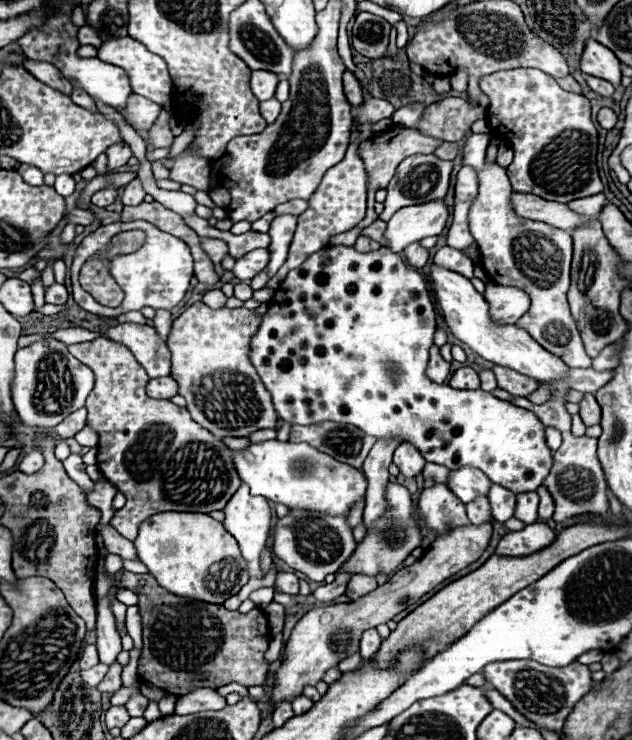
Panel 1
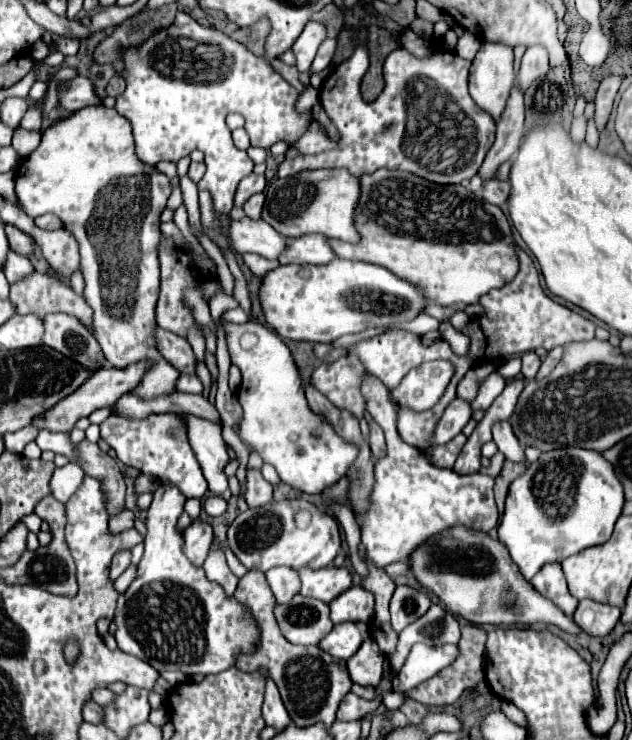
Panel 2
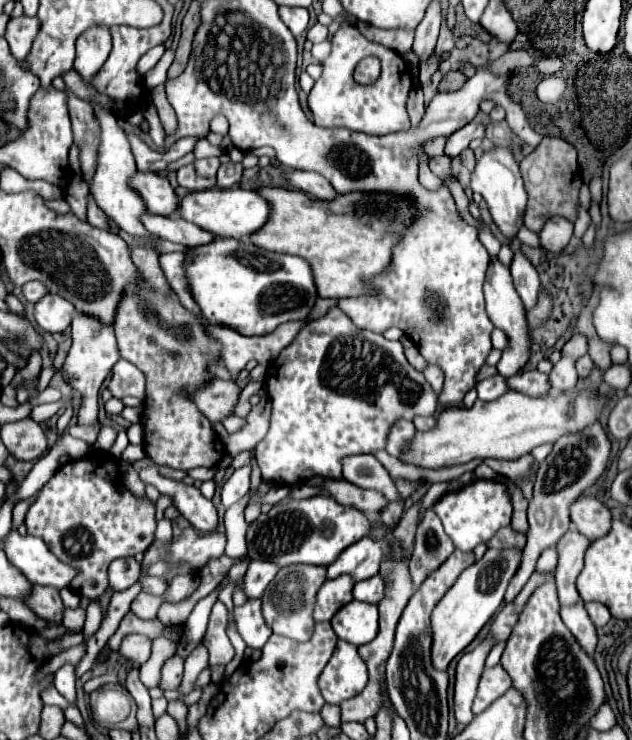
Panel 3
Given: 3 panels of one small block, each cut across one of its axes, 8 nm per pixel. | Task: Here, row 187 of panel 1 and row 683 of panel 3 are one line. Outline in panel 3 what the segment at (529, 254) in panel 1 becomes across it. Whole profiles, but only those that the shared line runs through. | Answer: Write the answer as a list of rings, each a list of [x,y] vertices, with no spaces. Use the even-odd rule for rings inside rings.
[[[500,664],[496,668],[486,668],[482,672],[482,678],[478,684],[478,694],[476,694],[472,712],[474,714],[484,712],[484,708],[488,708],[488,704],[498,700],[500,694],[508,692],[510,686],[512,686],[512,680],[508,678],[508,674],[504,672],[504,668]]]

